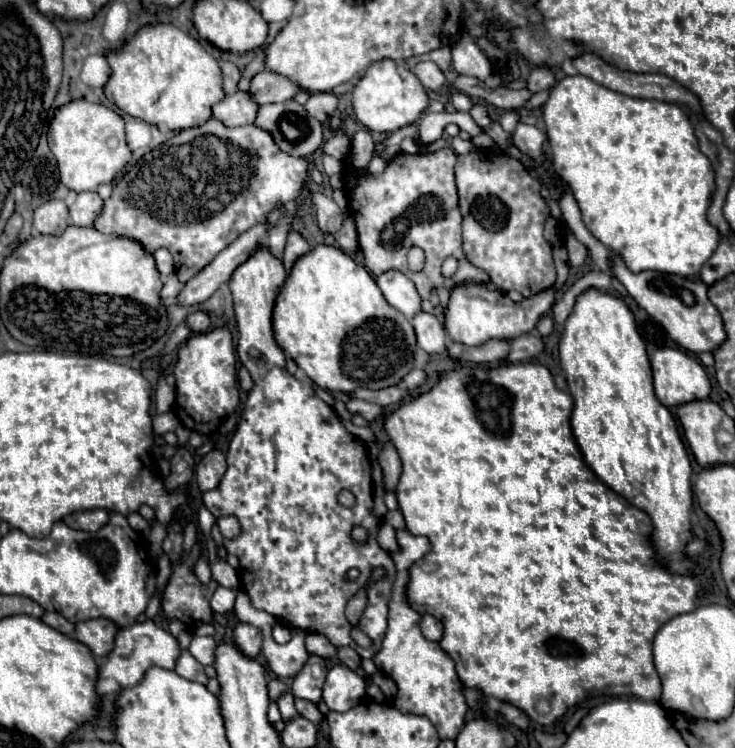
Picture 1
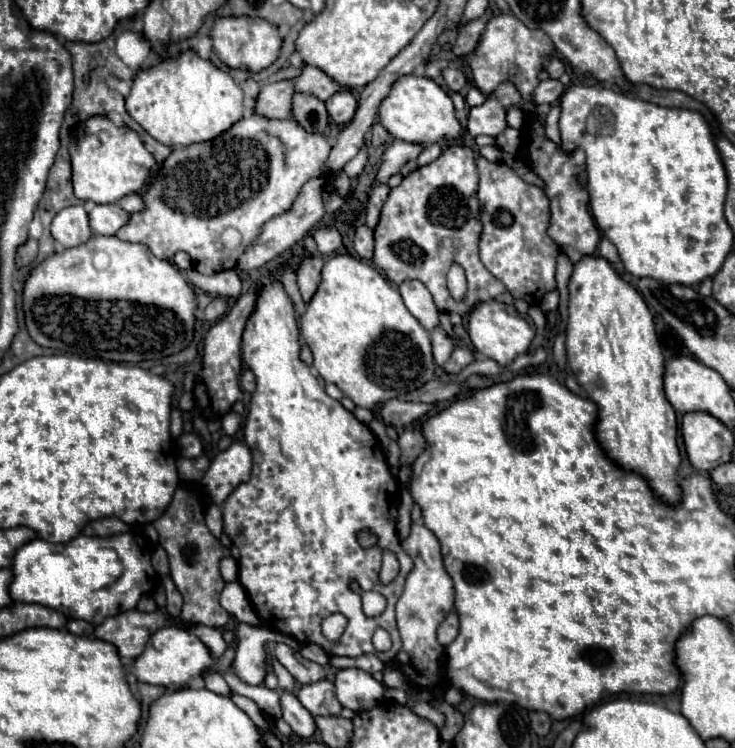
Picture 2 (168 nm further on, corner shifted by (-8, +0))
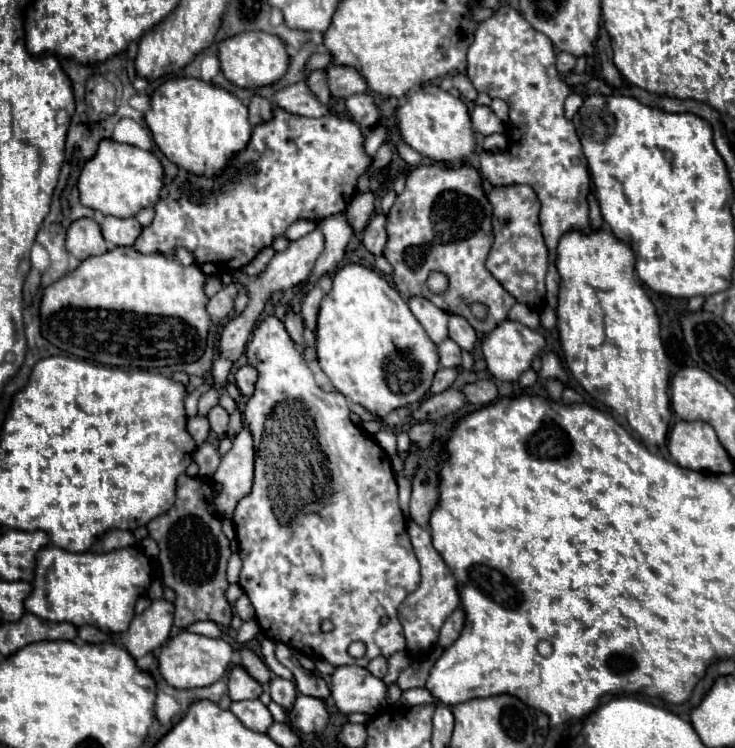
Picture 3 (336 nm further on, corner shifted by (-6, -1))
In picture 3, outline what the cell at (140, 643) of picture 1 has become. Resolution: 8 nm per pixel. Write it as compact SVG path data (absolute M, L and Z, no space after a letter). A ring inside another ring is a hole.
M180 632L178 636L170 638L160 650L158 650L158 662L160 662L160 674L166 678L166 682L174 688L200 688L210 686L216 680L220 680L230 664L232 664L232 646L222 638L208 638L194 632Z

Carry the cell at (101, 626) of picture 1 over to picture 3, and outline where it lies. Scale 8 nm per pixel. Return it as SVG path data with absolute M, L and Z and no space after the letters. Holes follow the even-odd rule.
M160 598L154 600L140 616L134 616L130 628L124 634L114 634L114 638L122 642L134 658L138 658L148 652L154 652L170 638L172 620L174 604Z

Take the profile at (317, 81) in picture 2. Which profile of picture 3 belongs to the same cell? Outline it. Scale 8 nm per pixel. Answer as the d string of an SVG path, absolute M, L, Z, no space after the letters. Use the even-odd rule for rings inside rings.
M350 66L328 68L328 80L330 80L332 96L338 96L338 98L348 98L368 90L366 80L360 76L356 68L350 68Z

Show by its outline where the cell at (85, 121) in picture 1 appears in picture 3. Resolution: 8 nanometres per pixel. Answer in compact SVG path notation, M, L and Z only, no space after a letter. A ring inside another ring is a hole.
M102 140L98 152L92 160L82 168L78 190L84 206L92 210L100 210L104 216L116 218L132 218L142 208L150 208L160 200L160 192L164 188L164 168L160 160L142 148L118 144L114 140Z

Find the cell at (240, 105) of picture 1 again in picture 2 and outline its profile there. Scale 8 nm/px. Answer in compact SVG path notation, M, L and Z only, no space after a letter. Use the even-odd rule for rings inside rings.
M288 79L262 85L256 97L254 113L260 117L270 117L270 119L286 119L290 117L292 95L294 95L294 89L292 89L292 81Z

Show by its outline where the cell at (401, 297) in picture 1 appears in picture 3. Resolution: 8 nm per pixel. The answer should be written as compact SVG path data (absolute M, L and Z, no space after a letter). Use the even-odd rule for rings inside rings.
M410 298L408 306L434 344L440 344L444 338L448 338L448 314L444 310L432 306L432 302L426 298Z

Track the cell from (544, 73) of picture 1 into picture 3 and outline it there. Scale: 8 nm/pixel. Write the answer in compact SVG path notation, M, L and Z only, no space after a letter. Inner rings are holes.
M560 52L556 56L556 66L558 66L560 74L566 74L566 72L570 72L576 66L576 56L572 56L568 52Z

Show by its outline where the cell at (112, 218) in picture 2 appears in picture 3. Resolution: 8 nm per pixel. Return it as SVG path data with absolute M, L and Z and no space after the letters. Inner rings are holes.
M106 216L104 224L102 224L104 240L114 246L132 246L136 242L136 238L140 236L140 230L142 230L142 226L136 218L120 220L114 216Z

